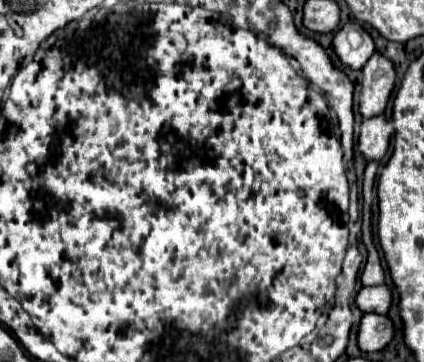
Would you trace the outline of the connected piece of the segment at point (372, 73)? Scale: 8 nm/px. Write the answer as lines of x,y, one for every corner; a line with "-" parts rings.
374,53
362,69
358,109
364,119
384,113
390,93
394,89
394,81
396,81
396,71
392,61
388,61
380,53

